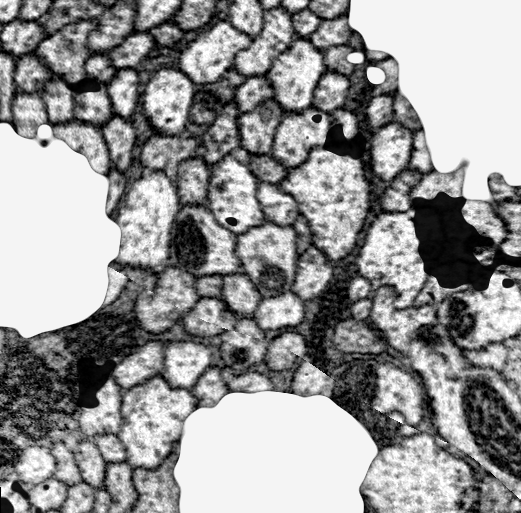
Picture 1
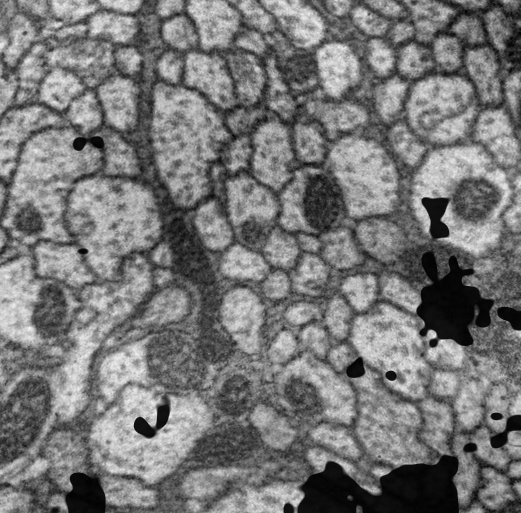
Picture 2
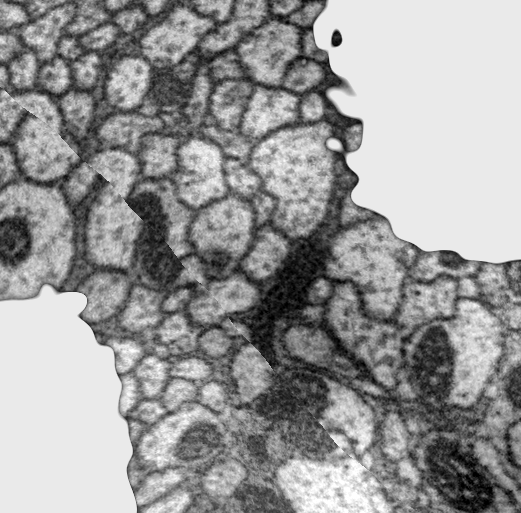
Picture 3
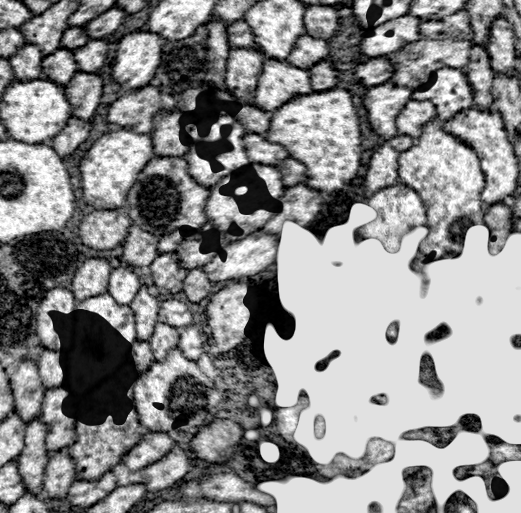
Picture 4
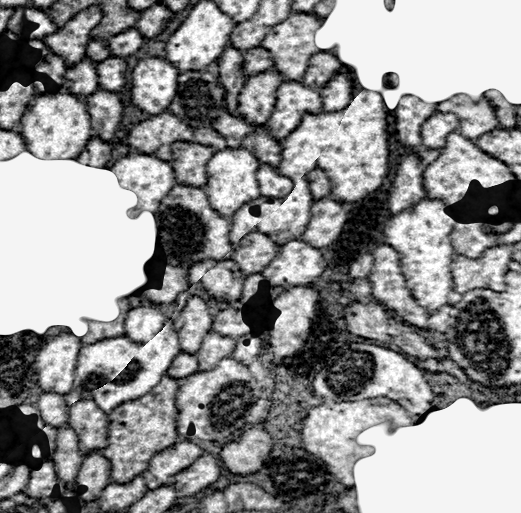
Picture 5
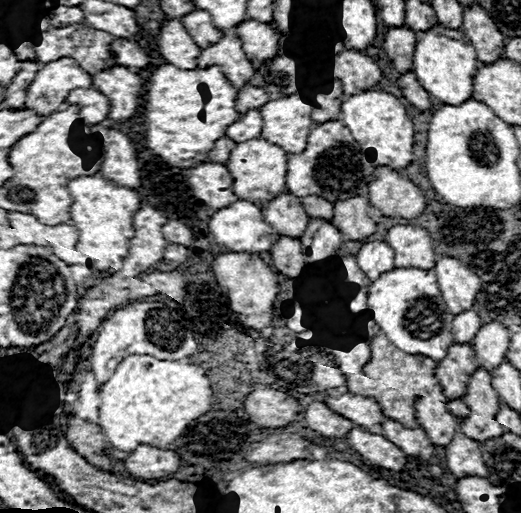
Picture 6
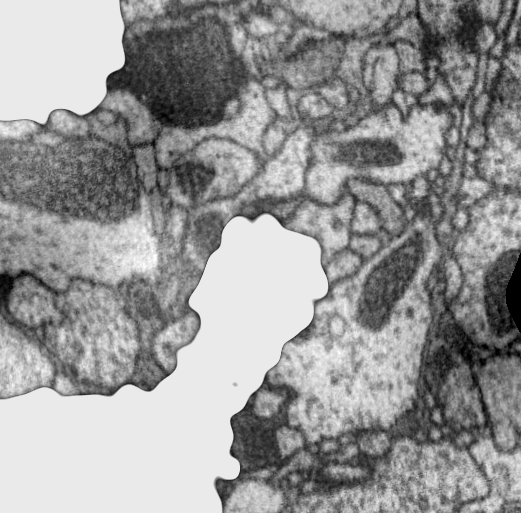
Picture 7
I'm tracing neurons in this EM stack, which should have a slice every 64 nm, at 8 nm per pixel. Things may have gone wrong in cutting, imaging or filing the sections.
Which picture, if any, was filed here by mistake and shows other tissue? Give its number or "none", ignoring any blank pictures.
7

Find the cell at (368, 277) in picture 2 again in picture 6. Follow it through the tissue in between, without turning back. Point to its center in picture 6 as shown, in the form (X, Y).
(375, 258)

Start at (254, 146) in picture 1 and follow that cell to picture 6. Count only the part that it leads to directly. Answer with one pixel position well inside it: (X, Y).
(261, 46)

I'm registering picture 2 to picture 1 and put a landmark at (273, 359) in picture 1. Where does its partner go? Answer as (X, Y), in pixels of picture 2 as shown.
(287, 293)

